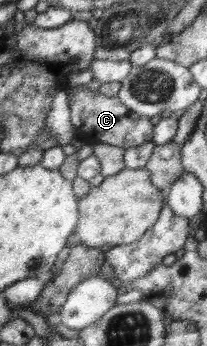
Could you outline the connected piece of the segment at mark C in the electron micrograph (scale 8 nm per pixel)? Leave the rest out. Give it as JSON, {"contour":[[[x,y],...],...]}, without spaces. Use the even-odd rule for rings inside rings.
{"contour":[[[78,86],[75,89],[69,97],[69,110],[75,137],[82,140],[84,144],[92,146],[108,144],[127,150],[152,142],[154,138],[155,126],[152,125],[149,117],[132,111],[132,108],[124,104],[118,96],[108,97],[88,86]]]}

